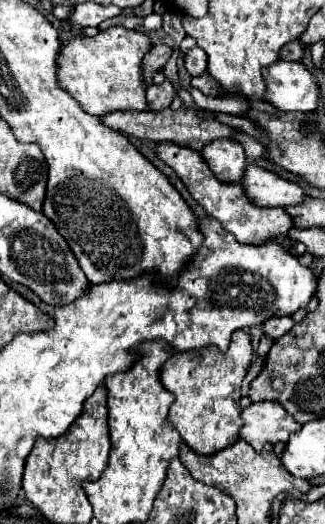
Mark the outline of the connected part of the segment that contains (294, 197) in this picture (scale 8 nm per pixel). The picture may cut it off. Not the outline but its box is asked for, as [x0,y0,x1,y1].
[242,166,306,206]

